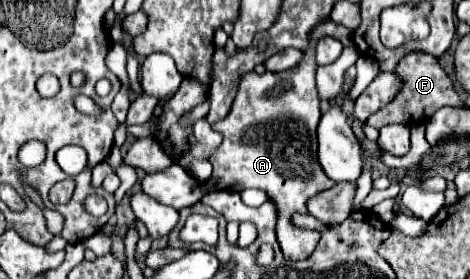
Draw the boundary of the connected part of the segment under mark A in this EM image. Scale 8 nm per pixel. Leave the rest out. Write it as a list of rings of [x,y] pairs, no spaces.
[[[330,18],[310,32],[310,44],[302,52],[302,62],[284,72],[248,72],[242,76],[232,110],[212,128],[224,134],[224,142],[208,158],[214,166],[214,190],[242,192],[246,188],[264,190],[278,206],[276,234],[286,260],[302,260],[314,252],[320,234],[308,228],[296,228],[290,218],[294,212],[308,212],[306,200],[334,186],[326,178],[316,158],[316,126],[320,122],[320,98],[316,94],[316,42],[324,36],[338,39],[350,46],[350,30]]]

